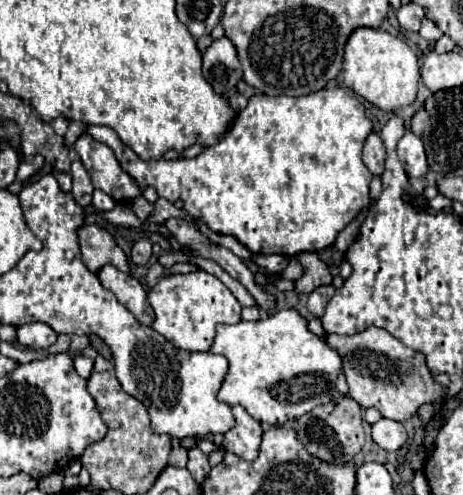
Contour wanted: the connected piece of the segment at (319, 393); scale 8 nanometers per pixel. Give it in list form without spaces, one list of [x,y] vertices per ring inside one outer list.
[[[283,309],[273,313],[271,317],[257,321],[219,325],[211,351],[221,353],[229,359],[229,371],[217,399],[231,407],[241,405],[253,419],[269,425],[285,425],[287,421],[299,419],[313,407],[329,403],[333,399],[333,393],[337,393],[335,381],[343,371],[341,355],[331,349],[323,337],[317,337],[307,329],[307,319],[297,309]]]

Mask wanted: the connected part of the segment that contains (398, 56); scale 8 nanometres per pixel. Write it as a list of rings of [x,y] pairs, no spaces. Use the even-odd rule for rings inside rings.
[[[357,27],[343,51],[343,83],[367,99],[371,105],[383,111],[395,111],[415,101],[417,97],[417,81],[419,81],[419,65],[415,53],[409,49],[405,41],[399,37],[373,27]]]

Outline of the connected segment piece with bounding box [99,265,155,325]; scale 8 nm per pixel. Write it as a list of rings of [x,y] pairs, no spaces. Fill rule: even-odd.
[[[107,265],[99,271],[99,281],[103,283],[103,287],[107,287],[117,301],[129,309],[135,319],[143,325],[151,325],[155,319],[155,313],[147,301],[147,291],[145,287],[131,275],[119,271],[113,265]]]

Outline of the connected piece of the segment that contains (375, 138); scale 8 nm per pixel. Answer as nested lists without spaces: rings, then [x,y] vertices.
[[[371,133],[363,147],[363,163],[373,175],[381,175],[385,169],[385,147],[379,133]]]

